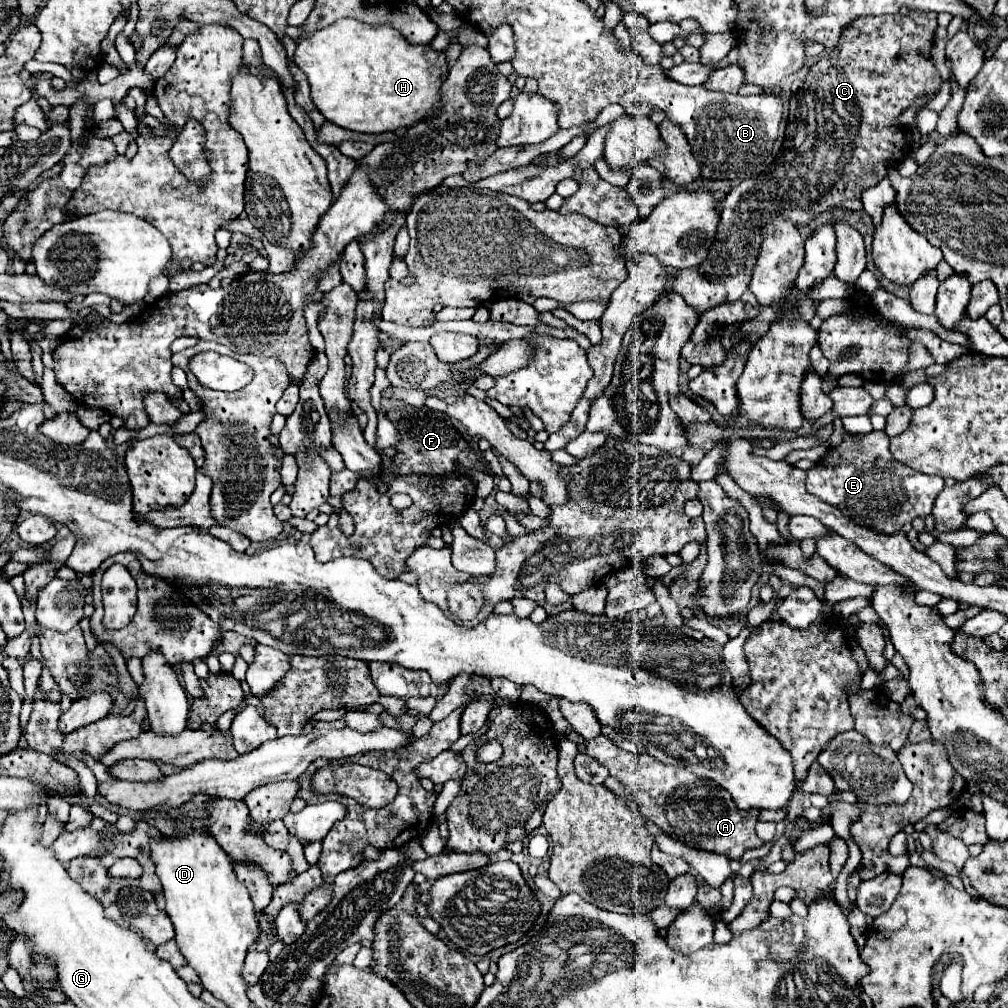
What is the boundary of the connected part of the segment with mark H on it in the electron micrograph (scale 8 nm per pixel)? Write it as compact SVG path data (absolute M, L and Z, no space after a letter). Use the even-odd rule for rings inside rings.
M337 19L325 29L307 35L297 43L293 61L305 73L311 85L311 99L325 119L359 133L395 131L429 117L439 97L443 83L441 77L447 75L447 61L443 53L433 51L429 45L409 45L405 37L389 25L367 25L357 19Z

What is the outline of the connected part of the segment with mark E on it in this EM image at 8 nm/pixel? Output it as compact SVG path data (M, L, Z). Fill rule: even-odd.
M873 431L861 441L845 437L839 445L837 463L819 461L815 469L807 471L809 493L831 505L837 505L855 523L883 533L897 533L913 519L931 515L935 497L943 487L945 483L941 477L917 473L915 469L895 461L889 451L889 437L883 431Z

